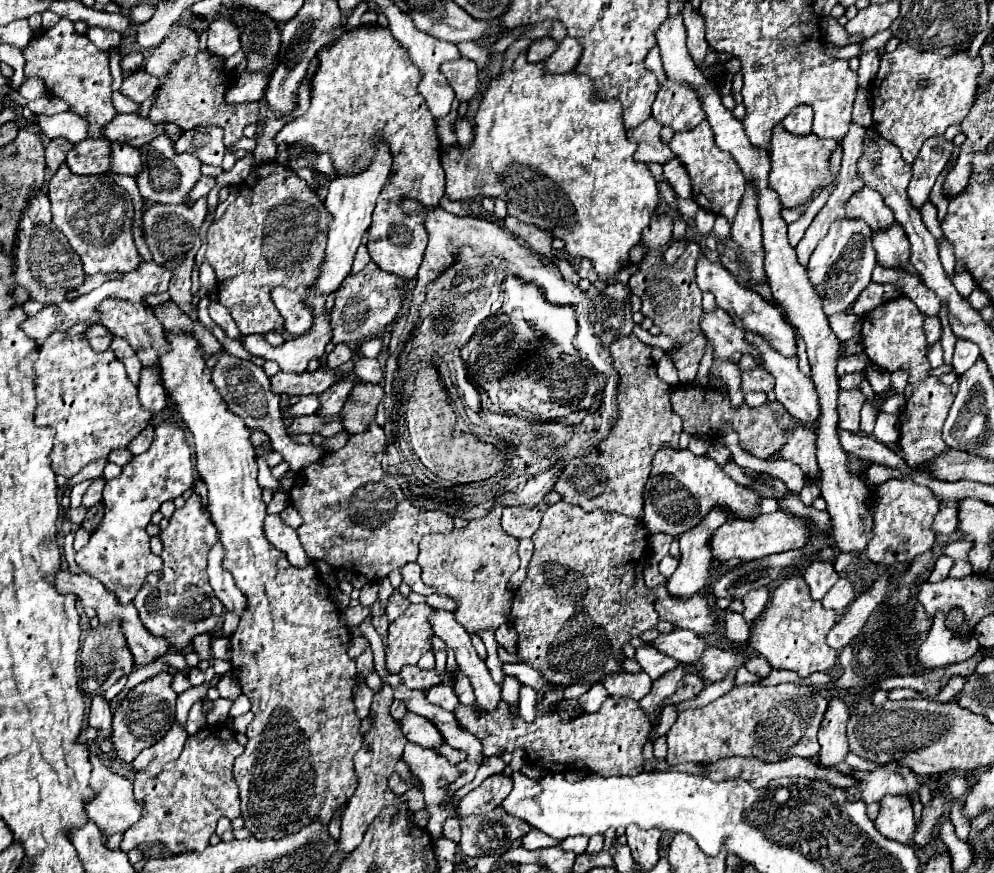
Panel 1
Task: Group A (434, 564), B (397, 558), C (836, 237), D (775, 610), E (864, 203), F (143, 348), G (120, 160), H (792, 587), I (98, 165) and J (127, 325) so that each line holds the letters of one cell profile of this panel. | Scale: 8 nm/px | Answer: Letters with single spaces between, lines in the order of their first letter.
A
B
C
D H
E
F J
G
I

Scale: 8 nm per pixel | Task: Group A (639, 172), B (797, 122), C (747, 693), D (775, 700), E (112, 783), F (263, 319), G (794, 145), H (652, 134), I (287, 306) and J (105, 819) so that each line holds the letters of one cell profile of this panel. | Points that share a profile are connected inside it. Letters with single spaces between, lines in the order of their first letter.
A
B
C D
E J
F
G
H
I

